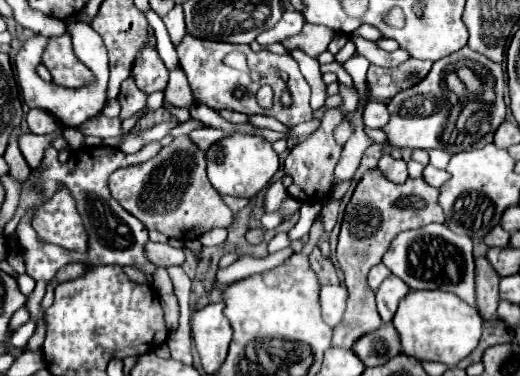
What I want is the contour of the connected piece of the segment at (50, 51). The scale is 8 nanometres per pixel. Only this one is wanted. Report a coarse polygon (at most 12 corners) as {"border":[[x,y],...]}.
{"border":[[66,31],[50,37],[42,53],[56,85],[86,79]]}

